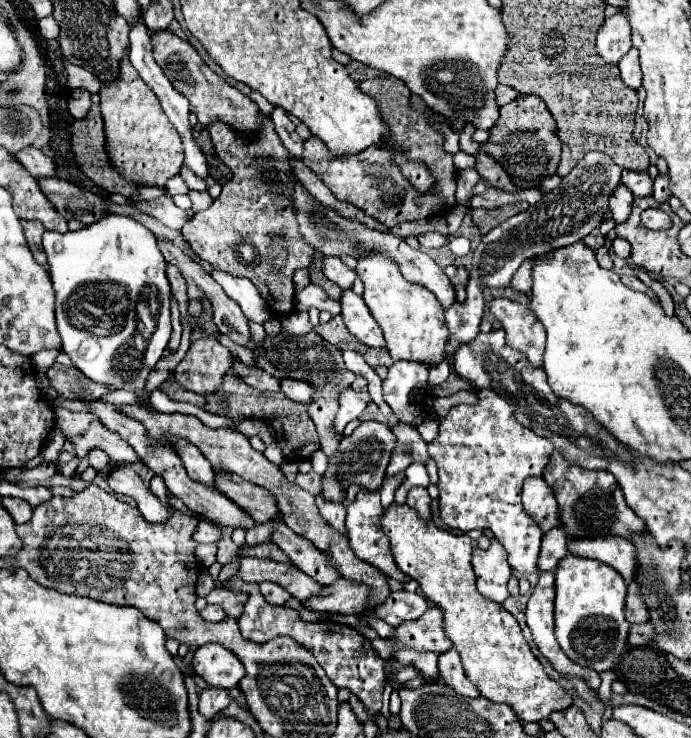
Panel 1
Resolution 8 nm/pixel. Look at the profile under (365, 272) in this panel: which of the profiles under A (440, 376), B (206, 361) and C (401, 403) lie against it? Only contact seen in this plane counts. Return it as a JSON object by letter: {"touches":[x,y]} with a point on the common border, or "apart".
{"A":{"touches":[439,363]},"B":"apart","C":{"touches":[413,362]}}

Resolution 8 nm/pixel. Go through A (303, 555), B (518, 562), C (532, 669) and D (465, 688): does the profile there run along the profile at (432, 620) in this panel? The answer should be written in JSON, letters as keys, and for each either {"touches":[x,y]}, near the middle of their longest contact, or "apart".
{"A":"apart","B":"apart","C":{"touches":[442,623]},"D":{"touches":[445,651]}}

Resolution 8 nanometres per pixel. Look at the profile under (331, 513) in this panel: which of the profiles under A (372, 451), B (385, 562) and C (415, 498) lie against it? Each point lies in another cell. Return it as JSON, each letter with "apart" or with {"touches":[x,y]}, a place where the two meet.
{"A":{"touches":[328,500]},"B":{"touches":[345,519]},"C":"apart"}

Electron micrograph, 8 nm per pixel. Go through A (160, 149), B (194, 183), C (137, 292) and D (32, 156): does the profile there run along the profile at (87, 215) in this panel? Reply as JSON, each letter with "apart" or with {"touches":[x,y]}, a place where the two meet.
{"A":"apart","B":"apart","C":{"touches":[96,220]},"D":{"touches":[46,176]}}

